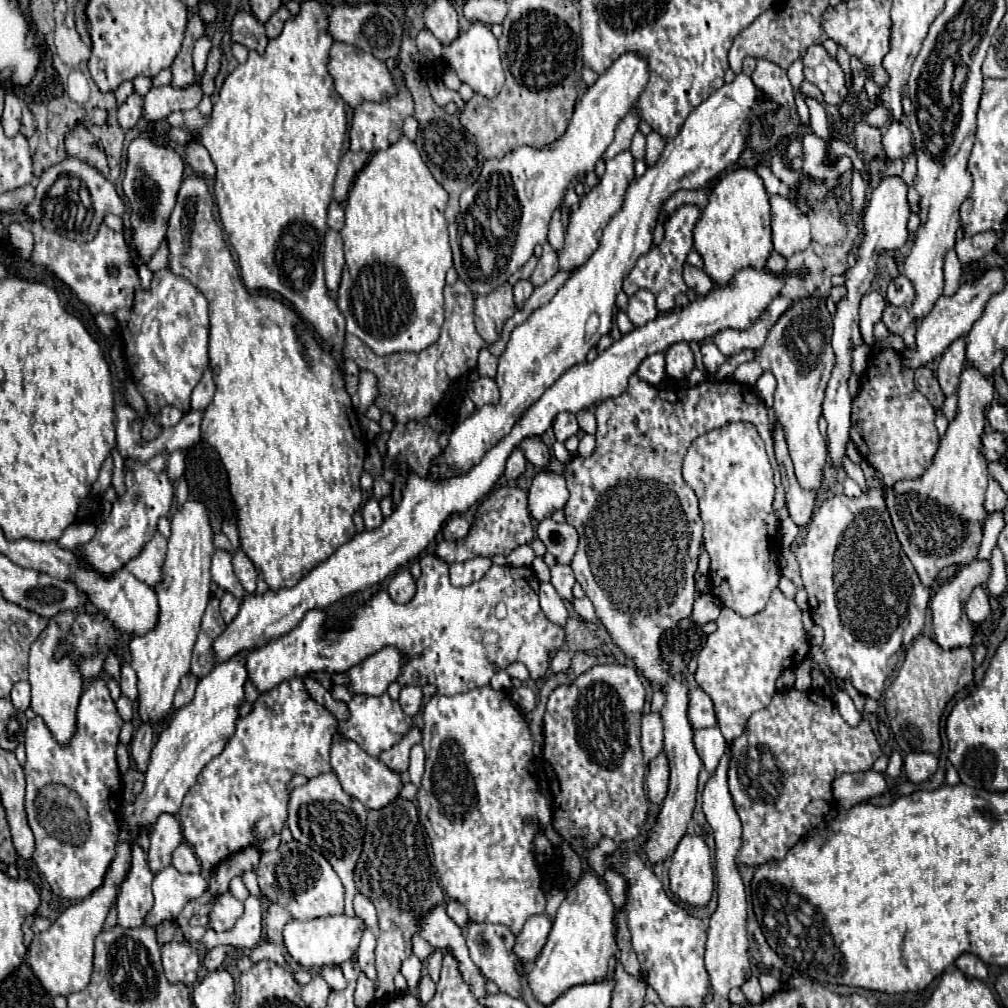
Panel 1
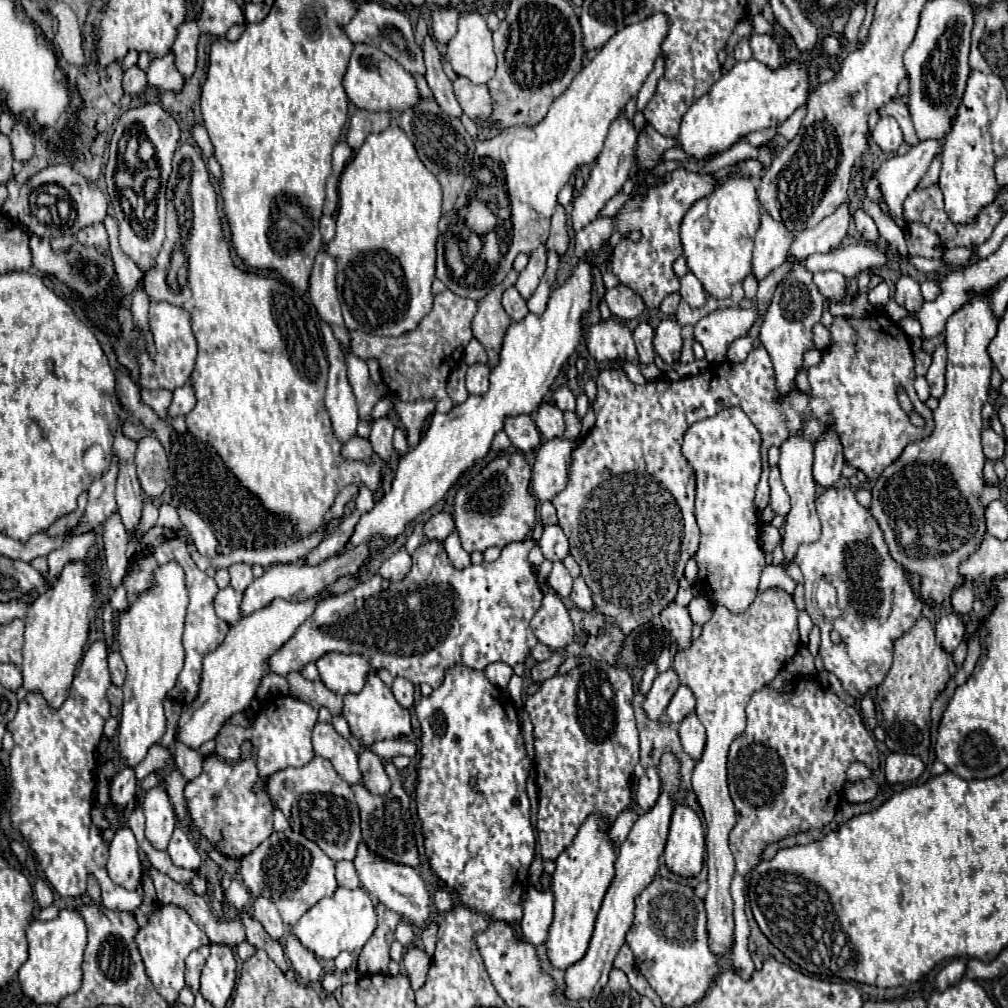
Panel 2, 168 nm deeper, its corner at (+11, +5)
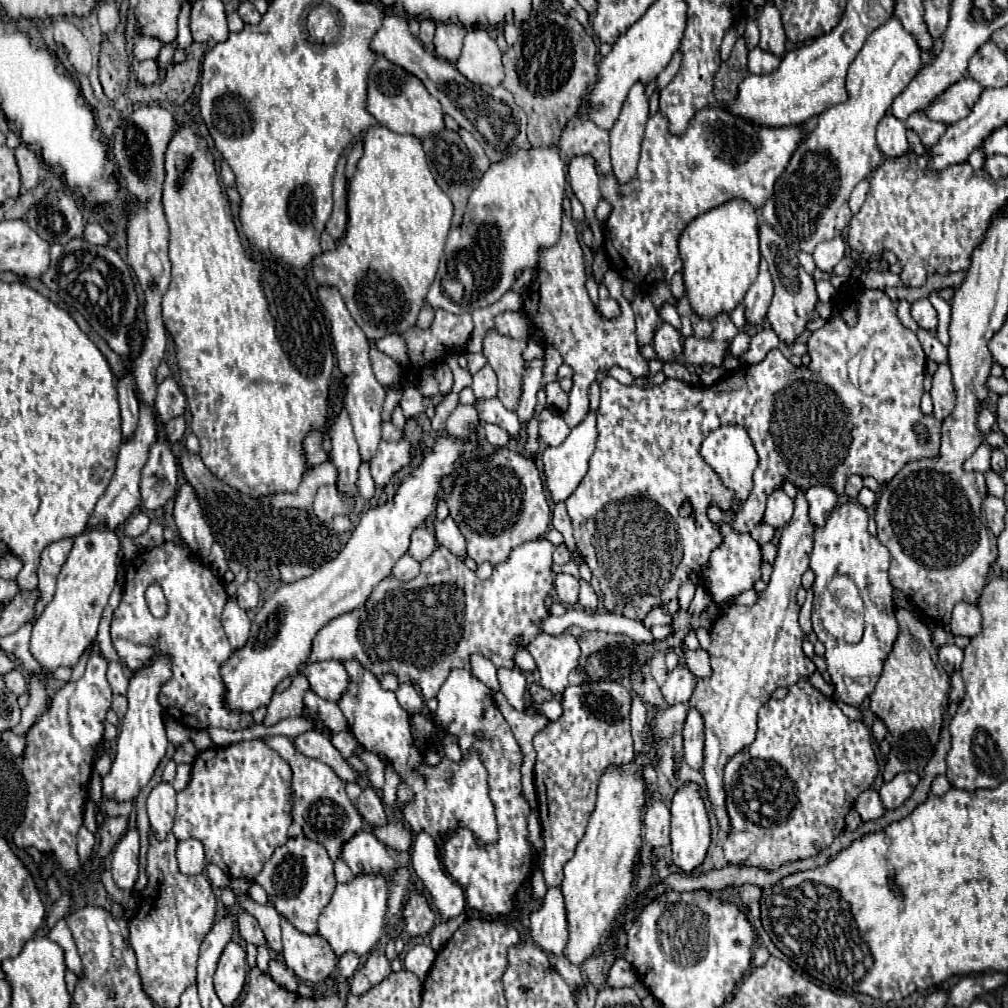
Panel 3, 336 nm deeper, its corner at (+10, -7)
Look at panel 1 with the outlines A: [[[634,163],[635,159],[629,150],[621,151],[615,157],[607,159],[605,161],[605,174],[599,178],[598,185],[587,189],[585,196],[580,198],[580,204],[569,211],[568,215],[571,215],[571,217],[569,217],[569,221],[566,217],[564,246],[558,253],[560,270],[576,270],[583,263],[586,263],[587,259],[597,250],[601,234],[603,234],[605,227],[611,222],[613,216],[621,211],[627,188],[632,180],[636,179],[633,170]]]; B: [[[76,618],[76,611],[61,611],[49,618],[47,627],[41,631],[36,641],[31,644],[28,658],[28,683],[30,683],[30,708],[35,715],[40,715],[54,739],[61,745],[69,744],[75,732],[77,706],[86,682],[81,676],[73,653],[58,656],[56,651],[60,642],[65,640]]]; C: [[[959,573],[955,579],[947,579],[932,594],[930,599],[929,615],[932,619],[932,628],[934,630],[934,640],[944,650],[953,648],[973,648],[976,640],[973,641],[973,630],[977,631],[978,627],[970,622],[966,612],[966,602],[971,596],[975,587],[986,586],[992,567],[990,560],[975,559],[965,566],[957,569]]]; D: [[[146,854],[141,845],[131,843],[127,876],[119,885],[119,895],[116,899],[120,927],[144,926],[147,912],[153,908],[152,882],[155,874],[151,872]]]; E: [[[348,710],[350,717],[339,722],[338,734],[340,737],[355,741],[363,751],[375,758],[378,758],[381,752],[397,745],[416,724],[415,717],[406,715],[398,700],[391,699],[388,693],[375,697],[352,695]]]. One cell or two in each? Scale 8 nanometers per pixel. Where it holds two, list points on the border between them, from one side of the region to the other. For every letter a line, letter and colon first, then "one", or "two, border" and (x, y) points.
A: one
B: one
C: one
D: one
E: one

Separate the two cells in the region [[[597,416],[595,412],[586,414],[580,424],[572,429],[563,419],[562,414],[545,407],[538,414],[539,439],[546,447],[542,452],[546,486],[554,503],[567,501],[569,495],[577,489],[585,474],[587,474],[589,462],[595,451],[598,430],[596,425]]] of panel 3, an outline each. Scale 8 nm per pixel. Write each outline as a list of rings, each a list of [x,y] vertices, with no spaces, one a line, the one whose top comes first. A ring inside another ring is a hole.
[[[548,407],[543,408],[538,414],[538,422],[539,439],[546,448],[562,444],[572,430],[563,419],[562,414]]]
[[[595,412],[586,414],[580,424],[570,430],[569,436],[557,447],[548,447],[542,452],[546,486],[554,503],[567,501],[569,495],[577,489],[585,474],[587,474],[589,462],[595,451],[598,430]]]

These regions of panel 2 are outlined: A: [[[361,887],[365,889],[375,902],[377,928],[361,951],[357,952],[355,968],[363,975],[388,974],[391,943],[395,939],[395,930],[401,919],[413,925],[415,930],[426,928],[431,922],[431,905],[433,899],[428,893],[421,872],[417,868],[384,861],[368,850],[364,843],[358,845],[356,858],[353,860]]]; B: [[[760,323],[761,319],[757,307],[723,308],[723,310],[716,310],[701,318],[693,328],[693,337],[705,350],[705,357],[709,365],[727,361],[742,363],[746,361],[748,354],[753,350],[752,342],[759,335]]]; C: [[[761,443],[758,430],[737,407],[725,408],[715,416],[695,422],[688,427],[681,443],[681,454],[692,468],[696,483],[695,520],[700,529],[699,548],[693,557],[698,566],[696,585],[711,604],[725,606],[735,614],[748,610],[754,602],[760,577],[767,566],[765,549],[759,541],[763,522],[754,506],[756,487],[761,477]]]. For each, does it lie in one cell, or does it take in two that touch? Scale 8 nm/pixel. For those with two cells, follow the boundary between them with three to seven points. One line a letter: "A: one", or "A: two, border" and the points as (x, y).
A: two, border (375, 902), (383, 903), (401, 918)
B: two, border (759, 319), (743, 337), (736, 339), (727, 348), (726, 356), (728, 360)
C: one

